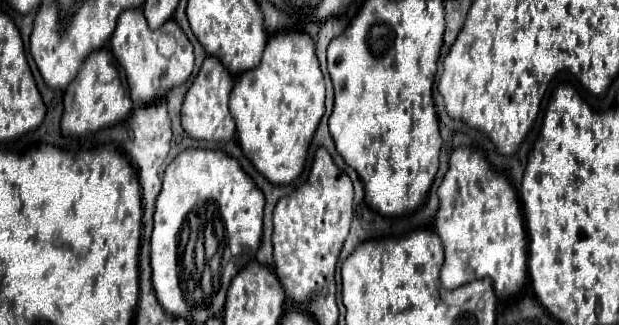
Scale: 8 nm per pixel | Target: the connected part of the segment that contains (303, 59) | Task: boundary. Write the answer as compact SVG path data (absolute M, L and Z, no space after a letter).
M285 30L277 32L267 40L261 64L249 72L237 76L235 86L229 96L229 110L237 124L237 142L253 162L253 166L273 184L289 184L297 178L305 166L307 148L313 138L313 132L319 126L319 120L325 112L325 82L315 56L315 44L309 34Z

